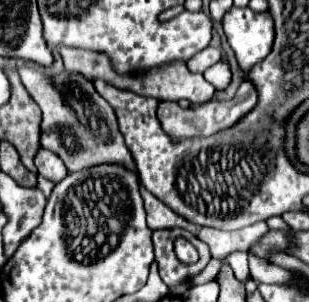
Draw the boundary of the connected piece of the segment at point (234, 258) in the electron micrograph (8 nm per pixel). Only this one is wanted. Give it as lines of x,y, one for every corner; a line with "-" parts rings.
232,252
228,258
226,258
226,264
232,268
232,270
238,270
238,280
240,282
246,282
248,278
248,252

